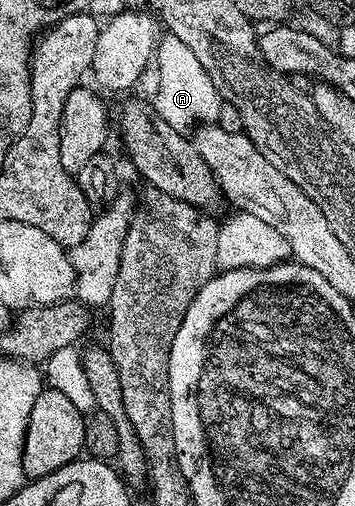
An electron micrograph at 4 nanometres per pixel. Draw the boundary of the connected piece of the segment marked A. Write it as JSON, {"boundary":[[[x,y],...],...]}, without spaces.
{"boundary":[[[169,34],[163,35],[156,49],[156,68],[158,64],[158,97],[153,97],[152,103],[164,118],[169,120],[190,120],[194,126],[201,125],[200,116],[212,116],[217,121],[220,106],[224,103],[219,96],[216,86],[212,86],[212,78],[208,78],[208,70],[200,66],[196,54],[180,42],[180,38]]]}

